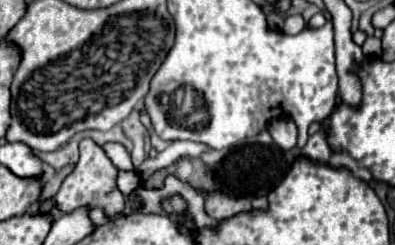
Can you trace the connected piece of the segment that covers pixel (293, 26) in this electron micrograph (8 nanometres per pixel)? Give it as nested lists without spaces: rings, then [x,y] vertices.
[[[289,16],[289,18],[285,20],[283,32],[285,32],[285,34],[297,34],[297,32],[301,32],[303,28],[305,28],[305,22],[303,22],[301,16]]]

